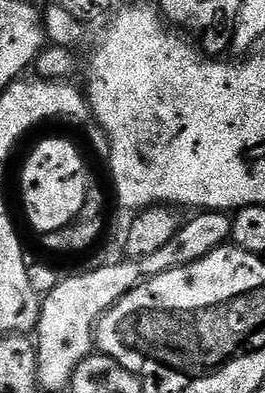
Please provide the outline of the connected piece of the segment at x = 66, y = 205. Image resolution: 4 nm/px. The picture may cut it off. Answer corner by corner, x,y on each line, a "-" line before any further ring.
68,139
42,140
29,153
20,171
20,203
29,225
40,235
70,225
74,217
78,217
89,193
88,167
79,149

